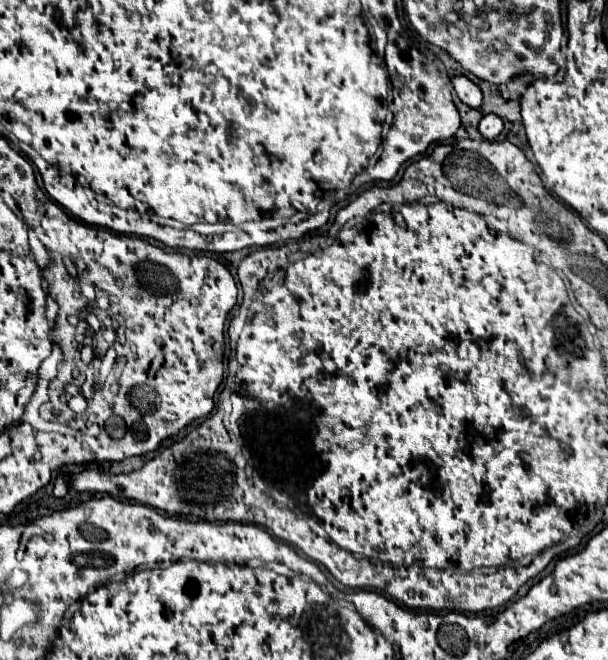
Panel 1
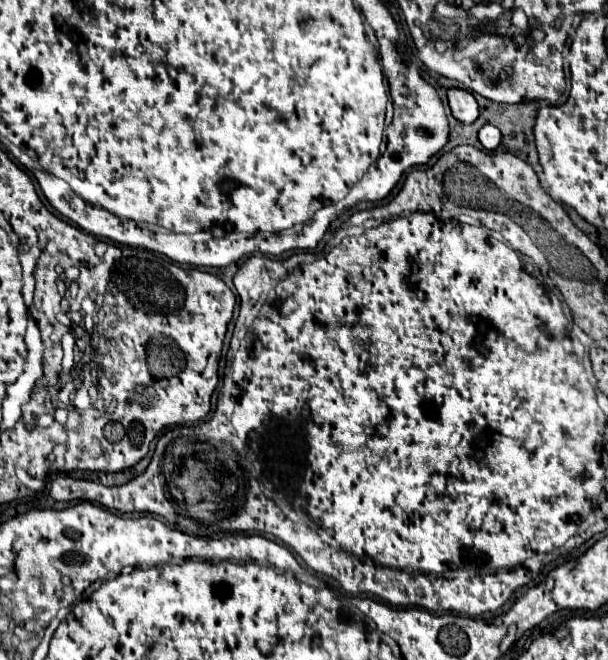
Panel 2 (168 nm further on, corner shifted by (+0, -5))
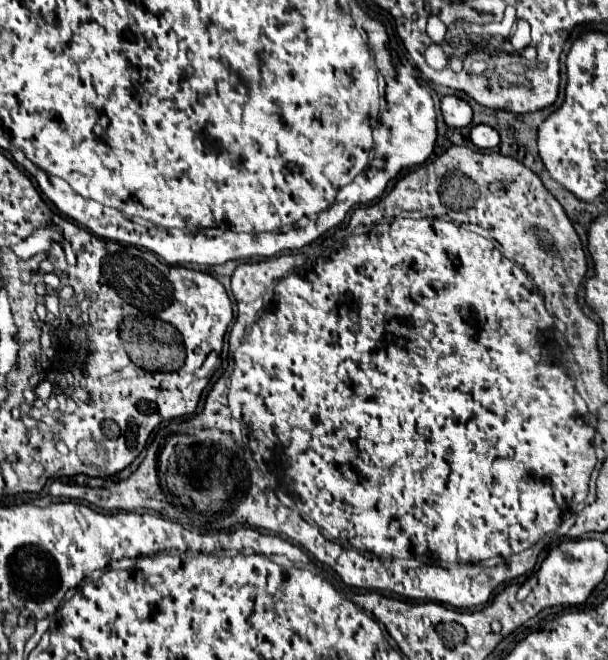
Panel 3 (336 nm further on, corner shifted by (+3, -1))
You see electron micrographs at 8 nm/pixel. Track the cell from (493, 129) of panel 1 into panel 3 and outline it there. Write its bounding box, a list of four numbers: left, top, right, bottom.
[470,125,500,149]

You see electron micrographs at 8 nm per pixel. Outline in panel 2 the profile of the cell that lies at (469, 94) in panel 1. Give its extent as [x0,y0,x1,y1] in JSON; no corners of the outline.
[447,89,479,123]

